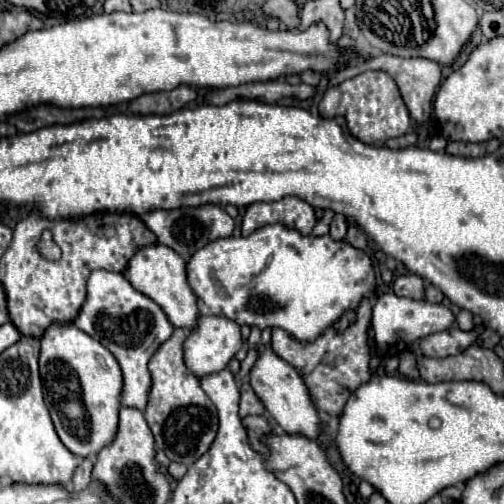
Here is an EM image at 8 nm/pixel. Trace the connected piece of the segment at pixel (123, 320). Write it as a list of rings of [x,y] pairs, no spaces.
[[[93,270],[87,280],[87,296],[75,318],[75,326],[99,340],[119,362],[123,370],[121,404],[145,410],[149,396],[149,358],[173,334],[173,324],[167,320],[159,304],[137,292],[119,272]]]

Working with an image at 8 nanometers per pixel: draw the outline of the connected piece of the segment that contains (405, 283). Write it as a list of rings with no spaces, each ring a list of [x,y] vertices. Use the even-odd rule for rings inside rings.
[[[405,274],[393,280],[393,292],[397,296],[405,296],[405,298],[413,298],[413,300],[421,300],[425,286],[423,286],[423,278],[415,276],[415,274]]]

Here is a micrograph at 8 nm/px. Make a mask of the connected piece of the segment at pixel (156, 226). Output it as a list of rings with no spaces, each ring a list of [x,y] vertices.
[[[203,204],[203,206],[195,206],[195,208],[183,206],[183,208],[175,208],[175,210],[149,210],[149,212],[141,214],[139,218],[157,236],[157,242],[173,248],[183,258],[189,258],[189,254],[193,254],[193,250],[199,250],[201,246],[207,246],[209,242],[213,242],[217,238],[231,236],[233,228],[235,228],[233,218],[215,204]]]

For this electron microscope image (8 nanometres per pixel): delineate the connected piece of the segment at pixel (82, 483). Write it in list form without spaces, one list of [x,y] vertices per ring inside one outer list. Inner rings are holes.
[[[87,456],[87,458],[81,460],[81,464],[77,466],[77,470],[73,474],[73,480],[71,480],[71,488],[75,492],[83,492],[89,486],[91,470],[93,470],[93,456]]]

